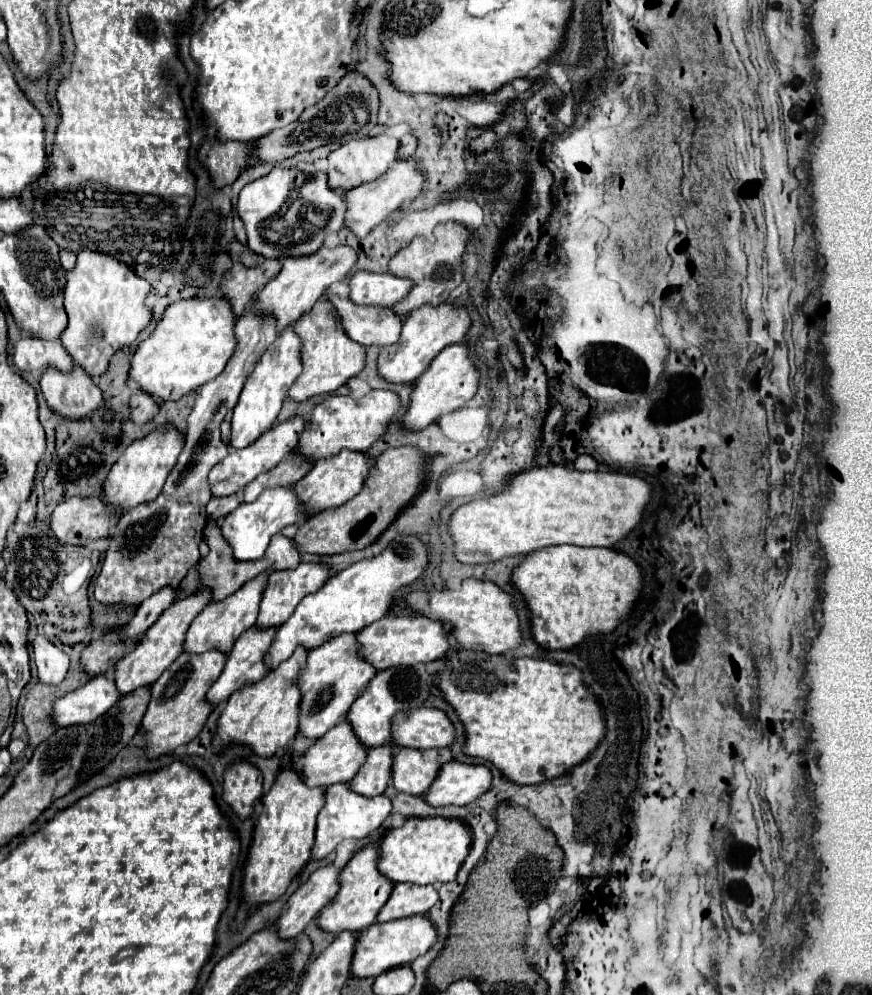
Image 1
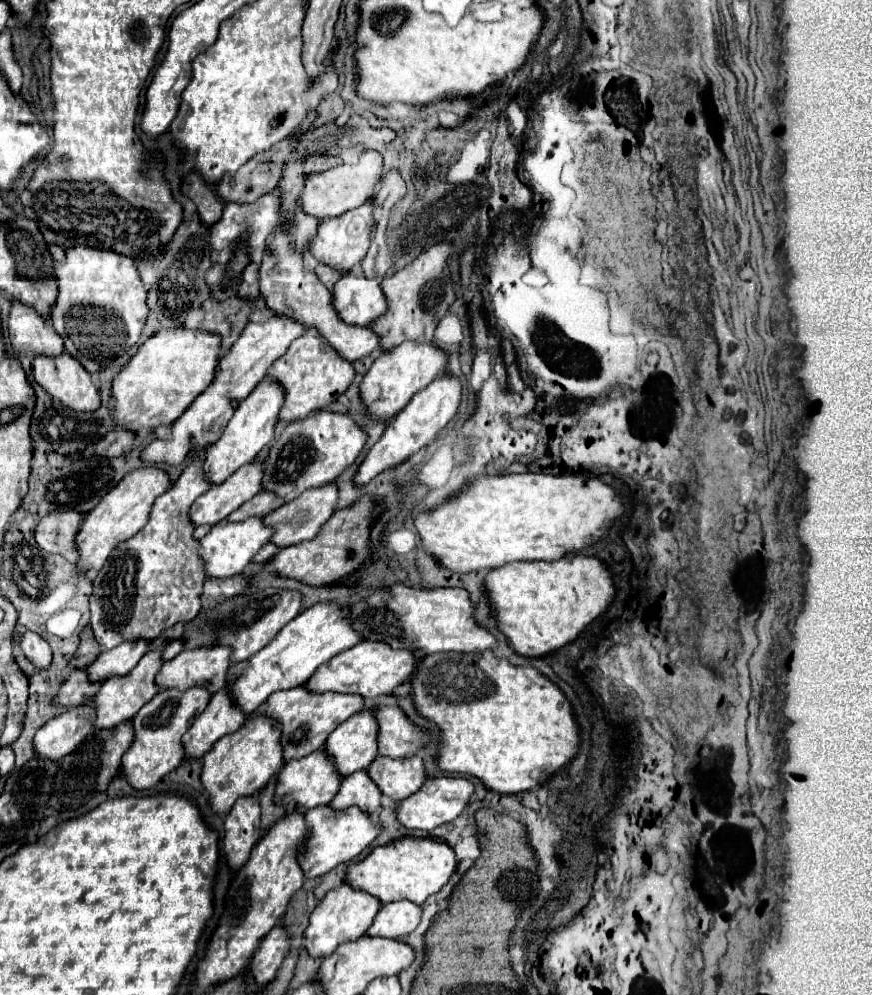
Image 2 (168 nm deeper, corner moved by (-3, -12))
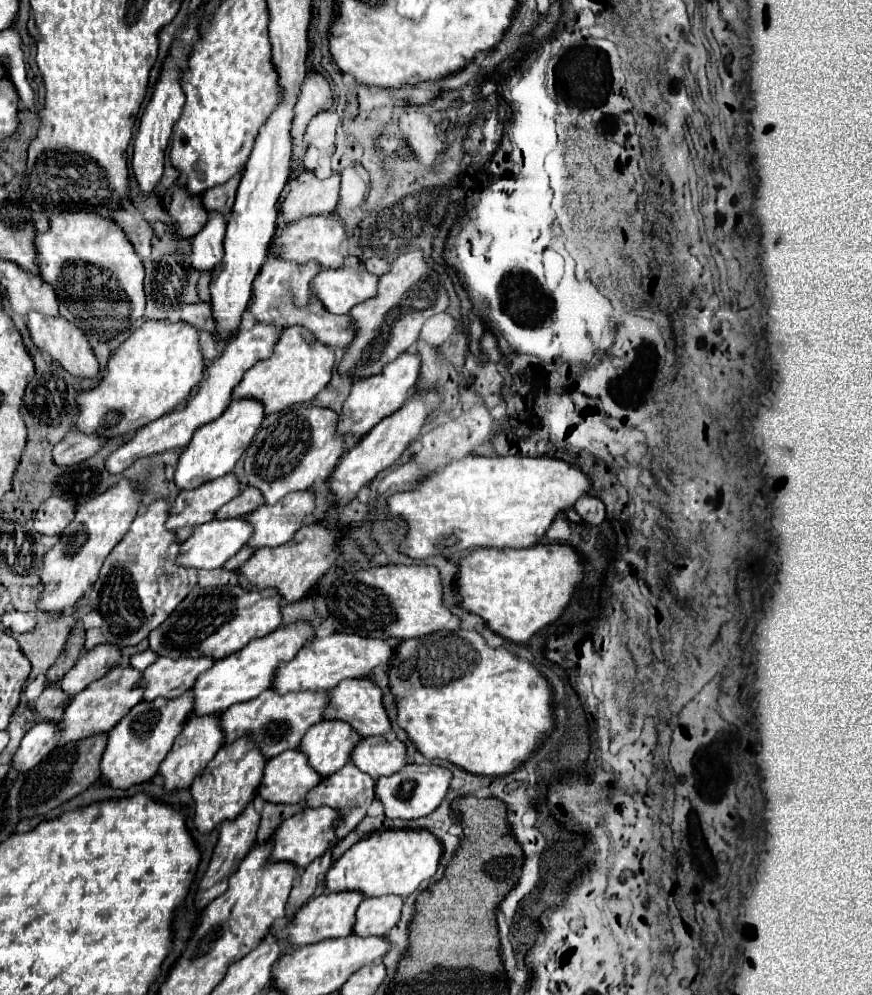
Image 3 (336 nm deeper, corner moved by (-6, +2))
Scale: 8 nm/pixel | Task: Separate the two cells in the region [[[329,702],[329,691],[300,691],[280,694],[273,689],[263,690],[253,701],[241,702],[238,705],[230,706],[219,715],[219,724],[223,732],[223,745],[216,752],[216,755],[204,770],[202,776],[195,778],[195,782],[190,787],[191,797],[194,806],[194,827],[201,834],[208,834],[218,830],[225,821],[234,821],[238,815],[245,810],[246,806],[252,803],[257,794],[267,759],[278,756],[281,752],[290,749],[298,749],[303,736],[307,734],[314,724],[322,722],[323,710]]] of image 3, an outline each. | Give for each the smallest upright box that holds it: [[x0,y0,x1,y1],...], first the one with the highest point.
[[219,689,329,758],[190,737,267,834]]

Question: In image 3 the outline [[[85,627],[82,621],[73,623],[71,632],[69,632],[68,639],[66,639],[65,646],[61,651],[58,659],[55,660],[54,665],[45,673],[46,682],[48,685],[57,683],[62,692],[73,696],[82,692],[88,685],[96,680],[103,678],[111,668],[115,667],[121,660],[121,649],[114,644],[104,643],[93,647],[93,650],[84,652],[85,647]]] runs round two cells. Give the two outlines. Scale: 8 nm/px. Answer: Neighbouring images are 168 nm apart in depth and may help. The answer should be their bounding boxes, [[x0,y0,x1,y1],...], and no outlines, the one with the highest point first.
[[45,620,85,685],[57,643,121,696]]

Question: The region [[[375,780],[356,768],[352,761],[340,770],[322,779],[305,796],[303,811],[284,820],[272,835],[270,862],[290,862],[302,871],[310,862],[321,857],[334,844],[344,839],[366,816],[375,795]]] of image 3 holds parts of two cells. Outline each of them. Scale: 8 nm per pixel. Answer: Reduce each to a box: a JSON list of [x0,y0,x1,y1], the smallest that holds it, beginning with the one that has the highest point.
[[302,761,376,843],[269,806,339,871]]

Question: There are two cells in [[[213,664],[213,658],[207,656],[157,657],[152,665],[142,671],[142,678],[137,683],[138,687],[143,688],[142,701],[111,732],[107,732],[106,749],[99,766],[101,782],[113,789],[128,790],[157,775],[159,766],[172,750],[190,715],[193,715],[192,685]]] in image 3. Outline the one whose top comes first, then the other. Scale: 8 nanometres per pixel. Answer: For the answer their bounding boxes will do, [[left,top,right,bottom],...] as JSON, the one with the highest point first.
[[138,657,213,701],[99,690,193,790]]

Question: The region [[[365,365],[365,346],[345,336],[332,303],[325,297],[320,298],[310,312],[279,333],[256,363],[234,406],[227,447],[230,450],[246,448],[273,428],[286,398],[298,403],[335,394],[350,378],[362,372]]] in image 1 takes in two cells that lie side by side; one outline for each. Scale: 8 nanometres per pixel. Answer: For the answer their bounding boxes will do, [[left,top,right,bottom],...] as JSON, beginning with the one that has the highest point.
[[287,297,366,402],[227,325,302,450]]

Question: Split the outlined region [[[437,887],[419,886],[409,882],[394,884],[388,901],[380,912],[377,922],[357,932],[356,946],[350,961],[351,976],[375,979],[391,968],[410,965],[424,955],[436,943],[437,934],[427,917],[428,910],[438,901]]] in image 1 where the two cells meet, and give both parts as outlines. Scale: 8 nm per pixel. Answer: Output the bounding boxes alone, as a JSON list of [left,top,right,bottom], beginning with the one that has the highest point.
[[376,882,438,923],[350,915,436,979]]

